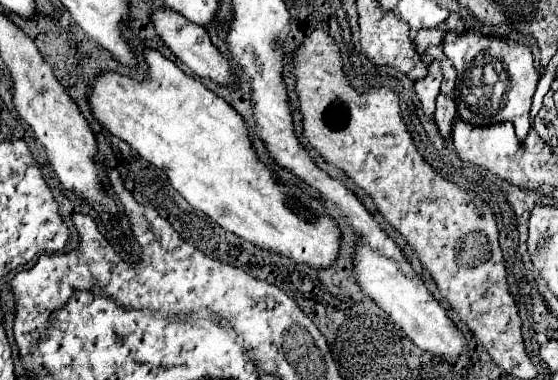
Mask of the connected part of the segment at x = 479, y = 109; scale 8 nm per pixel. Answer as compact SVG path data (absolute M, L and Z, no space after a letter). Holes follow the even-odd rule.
M447 31L443 39L443 51L445 57L451 59L453 67L457 69L453 95L459 117L471 125L491 125L497 121L511 121L515 125L517 137L523 139L531 127L529 109L539 81L529 45L511 43L509 39L503 37L483 35L481 31L463 31L463 33ZM483 57L503 57L507 79L499 79L497 75L497 83L493 85L483 83Z

